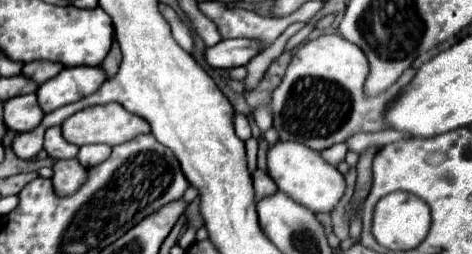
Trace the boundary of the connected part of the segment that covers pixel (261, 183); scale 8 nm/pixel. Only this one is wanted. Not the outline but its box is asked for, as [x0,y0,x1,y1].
[254,169,276,203]

